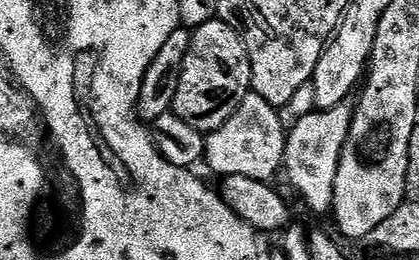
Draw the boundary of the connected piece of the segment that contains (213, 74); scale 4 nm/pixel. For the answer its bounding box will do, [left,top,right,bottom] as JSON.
[172,18,253,133]

